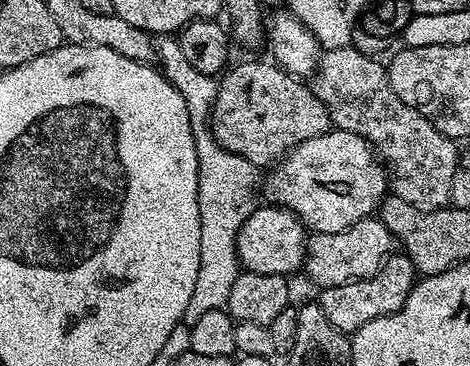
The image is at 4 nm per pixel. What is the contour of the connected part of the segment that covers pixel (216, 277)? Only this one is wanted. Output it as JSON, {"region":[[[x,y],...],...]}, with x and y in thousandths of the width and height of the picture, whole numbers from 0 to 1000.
{"region":[[[345,93],[332,109],[332,153],[340,172],[343,194],[374,235],[383,268],[391,268],[396,298],[404,314],[404,352],[413,369],[413,399],[417,404],[417,443],[421,445],[421,563],[426,568],[426,738],[417,749],[417,776],[409,781],[409,814],[400,814],[396,861],[391,866],[398,888],[413,885],[426,858],[443,858],[443,847],[460,842],[479,844],[485,825],[485,803],[494,803],[494,770],[502,770],[511,740],[506,716],[506,631],[511,617],[528,598],[534,579],[545,566],[545,549],[532,522],[540,514],[540,500],[549,492],[551,462],[536,443],[494,421],[485,410],[470,404],[460,388],[460,377],[447,361],[447,295],[455,284],[455,270],[464,254],[466,221],[443,202],[426,202],[400,158],[391,158],[391,145],[383,139],[377,107],[360,96]]]}

